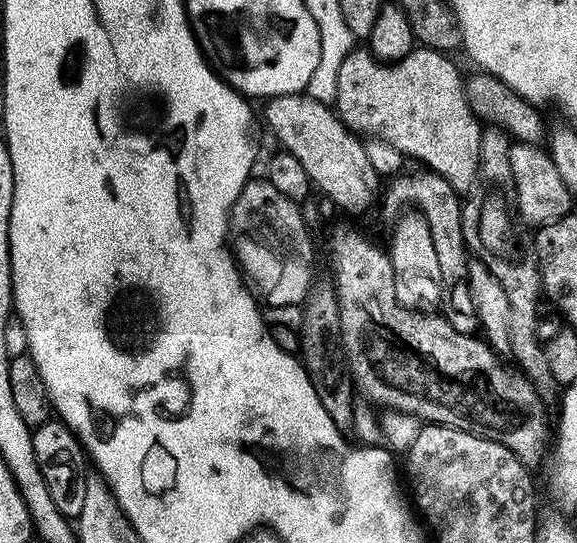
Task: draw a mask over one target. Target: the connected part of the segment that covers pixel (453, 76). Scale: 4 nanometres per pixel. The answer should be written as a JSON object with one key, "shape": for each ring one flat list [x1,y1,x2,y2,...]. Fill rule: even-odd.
{"shape":[[416,47,409,55,405,55,405,59,388,63,377,60,370,48,362,48,352,48,345,63,341,63,341,71,337,71,337,95,333,108,340,120,356,135,368,133,368,138,393,143,393,147,400,151,417,149,418,159,426,164,424,166,428,170,445,178,458,194,470,193,476,181,459,185,459,177,478,178,483,129,467,101,465,77,447,58,450,56,437,49]]}

